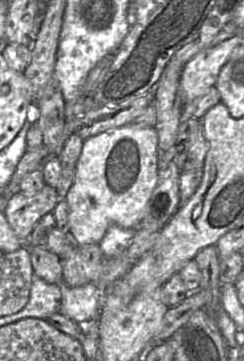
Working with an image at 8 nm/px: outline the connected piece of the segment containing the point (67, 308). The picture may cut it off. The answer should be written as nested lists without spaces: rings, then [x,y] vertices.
[[[94,283],[78,287],[61,284],[60,313],[76,323],[99,319],[100,288]]]

